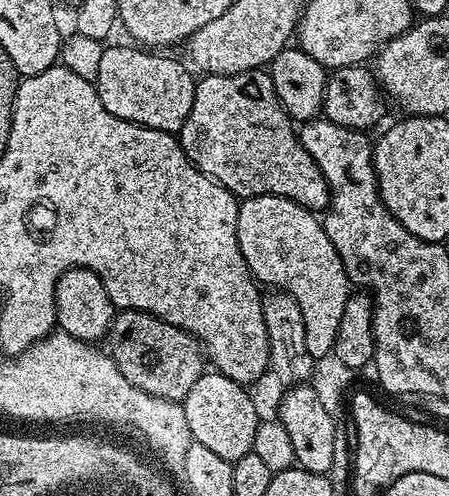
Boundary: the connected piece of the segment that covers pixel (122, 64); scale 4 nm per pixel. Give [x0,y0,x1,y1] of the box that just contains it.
[93,46,197,134]

